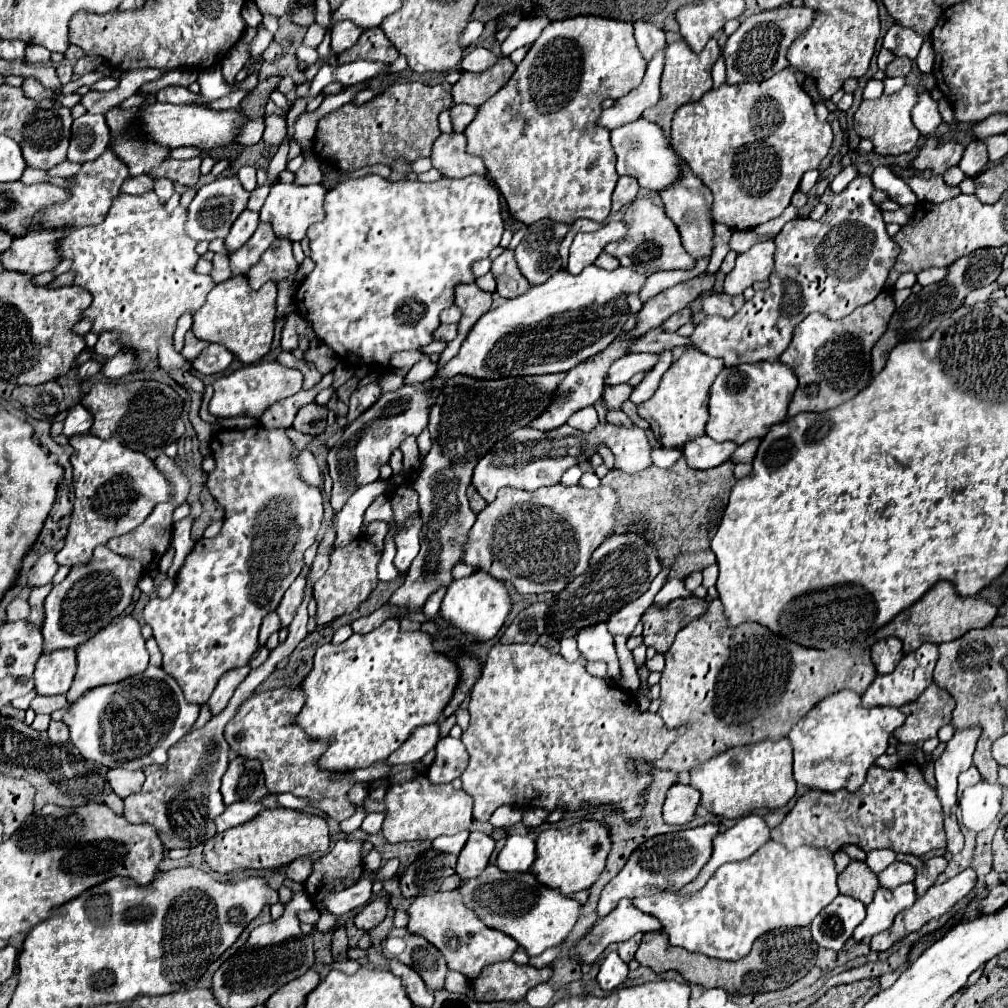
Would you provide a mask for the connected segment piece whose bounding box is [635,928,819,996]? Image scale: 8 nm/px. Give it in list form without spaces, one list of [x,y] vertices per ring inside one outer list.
[[[779,928],[771,930],[759,940],[755,940],[753,950],[741,958],[739,962],[723,962],[711,960],[709,956],[695,956],[693,952],[683,952],[683,948],[675,948],[667,944],[667,936],[663,932],[647,932],[639,944],[635,960],[641,966],[647,966],[655,972],[677,970],[685,980],[703,988],[723,988],[731,996],[739,994],[759,994],[769,990],[781,990],[803,978],[815,964],[817,944],[811,940],[809,928]]]

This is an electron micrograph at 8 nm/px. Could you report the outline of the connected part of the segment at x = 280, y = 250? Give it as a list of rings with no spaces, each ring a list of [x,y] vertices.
[[[279,238],[275,244],[271,244],[271,248],[267,248],[261,260],[255,266],[251,266],[251,270],[247,272],[247,280],[251,288],[257,290],[267,280],[279,282],[287,276],[295,276],[297,266],[299,264],[295,262],[293,252],[291,252],[291,240]]]

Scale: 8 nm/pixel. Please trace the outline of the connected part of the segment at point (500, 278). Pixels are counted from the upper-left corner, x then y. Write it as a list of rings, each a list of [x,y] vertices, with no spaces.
[[[505,248],[505,252],[493,260],[491,274],[497,278],[497,292],[503,298],[515,298],[529,290],[529,282],[515,264],[515,252],[509,248]]]

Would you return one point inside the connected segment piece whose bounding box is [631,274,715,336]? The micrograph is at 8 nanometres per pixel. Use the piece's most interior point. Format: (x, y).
(654, 311)

